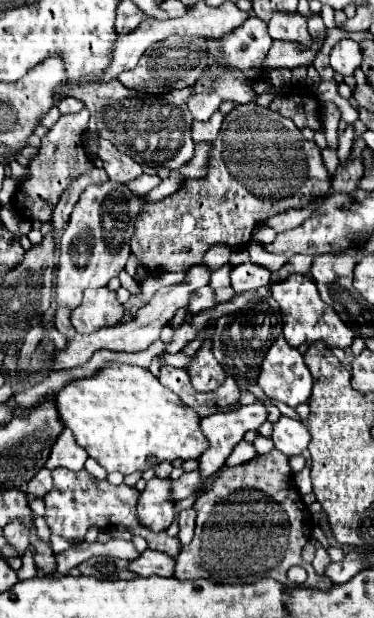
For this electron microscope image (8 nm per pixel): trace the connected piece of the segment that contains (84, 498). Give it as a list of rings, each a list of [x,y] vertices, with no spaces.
[[[54,469],[52,477],[54,477],[54,487],[52,487],[50,495],[46,495],[46,499],[44,499],[44,503],[46,503],[46,517],[44,519],[54,535],[60,535],[68,541],[84,539],[86,531],[92,525],[106,529],[112,523],[112,525],[124,525],[132,535],[144,537],[148,541],[150,549],[154,549],[154,551],[168,553],[170,557],[180,553],[180,543],[176,537],[168,537],[164,531],[154,533],[138,523],[138,519],[136,519],[138,491],[134,487],[128,487],[124,483],[116,487],[116,485],[110,485],[108,481],[98,481],[92,475],[88,475],[84,469],[78,473],[68,471],[68,469]]]

